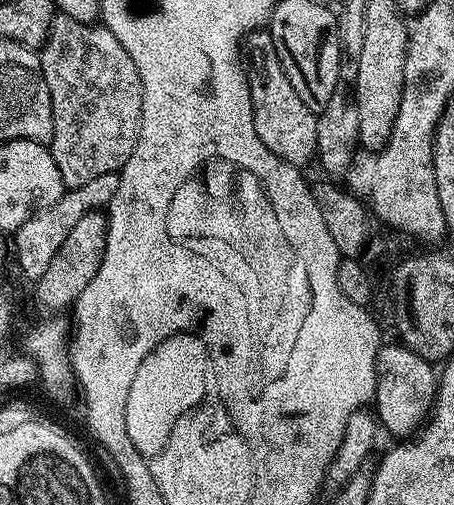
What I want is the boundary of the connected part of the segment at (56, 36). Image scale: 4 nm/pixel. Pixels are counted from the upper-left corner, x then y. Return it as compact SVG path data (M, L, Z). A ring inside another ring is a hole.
M57 16L53 20L47 41L41 47L39 63L45 76L45 84L49 88L53 112L49 149L57 164L57 172L61 172L64 187L89 184L89 180L97 176L122 170L139 139L143 89L129 52L121 48L121 40L117 40L117 36L113 36L113 32L109 32L102 24L78 22L72 18Z

